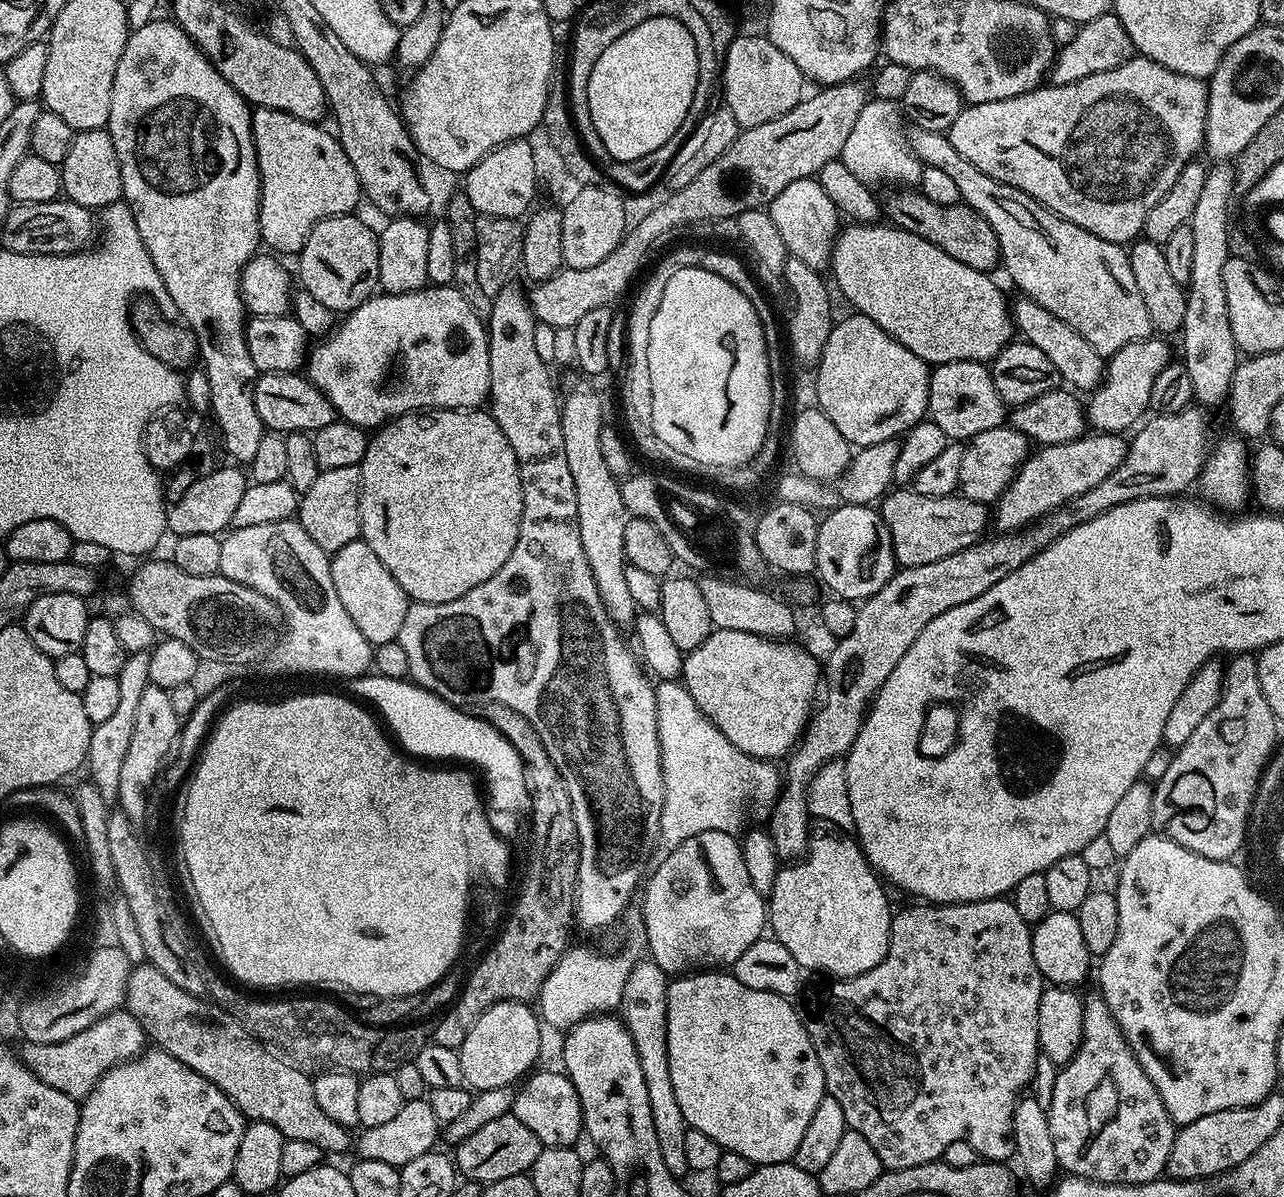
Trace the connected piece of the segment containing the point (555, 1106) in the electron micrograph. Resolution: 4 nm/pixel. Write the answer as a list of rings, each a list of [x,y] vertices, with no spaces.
[[[560,1070],[556,1072],[533,1071],[515,1089],[510,1112],[518,1118],[518,1122],[523,1122],[540,1139],[541,1145],[545,1148],[573,1147],[577,1143],[575,1140],[584,1132],[580,1099],[570,1078]]]

